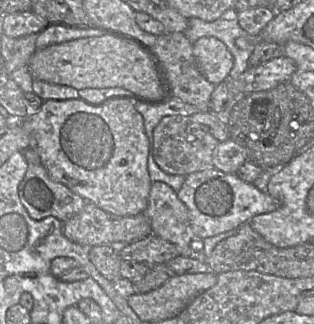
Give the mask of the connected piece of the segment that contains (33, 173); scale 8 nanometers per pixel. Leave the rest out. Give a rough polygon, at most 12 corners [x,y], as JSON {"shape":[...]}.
{"shape":[[35,149],[18,190],[30,217],[65,222],[87,201],[53,181]]}

